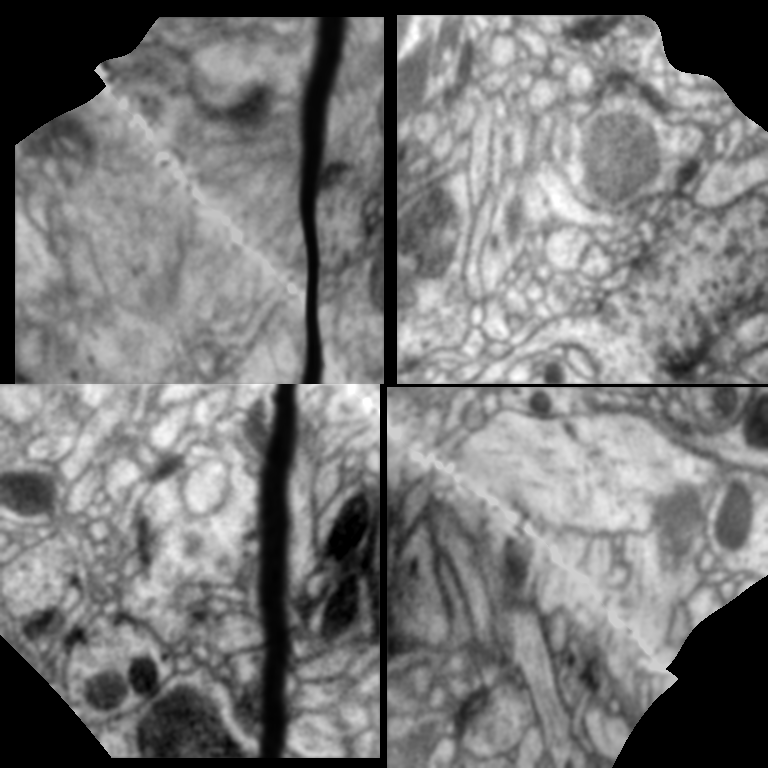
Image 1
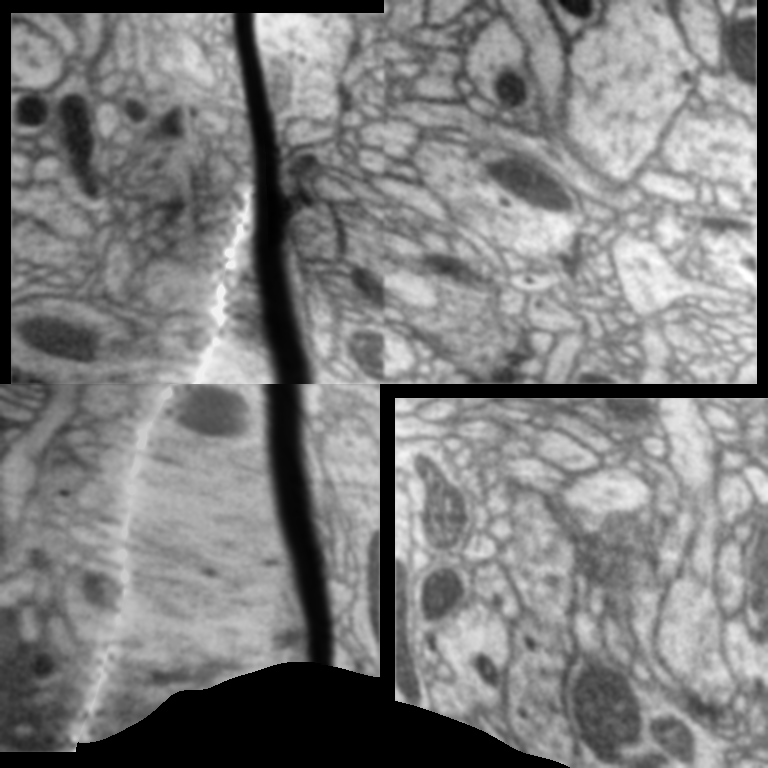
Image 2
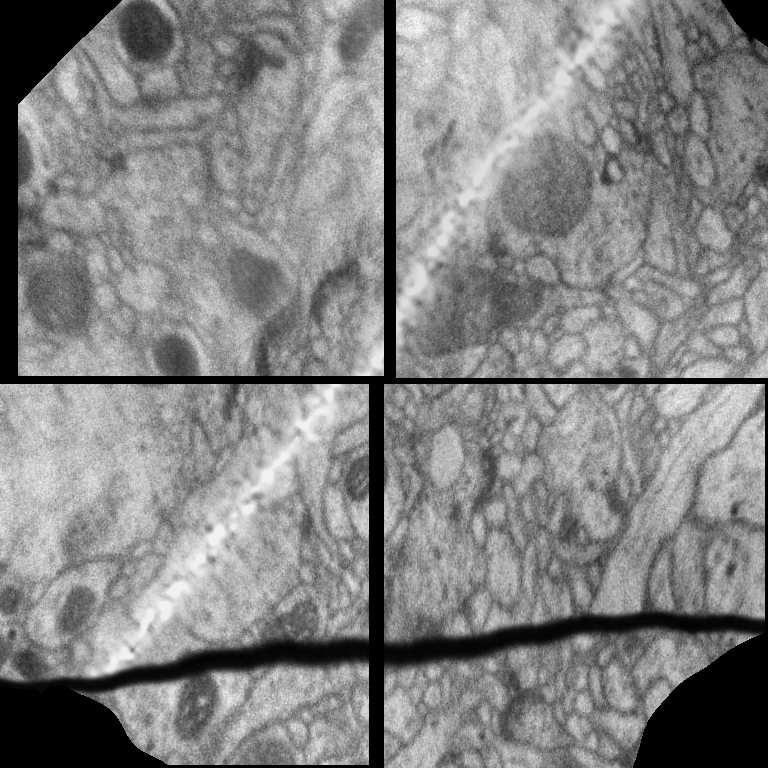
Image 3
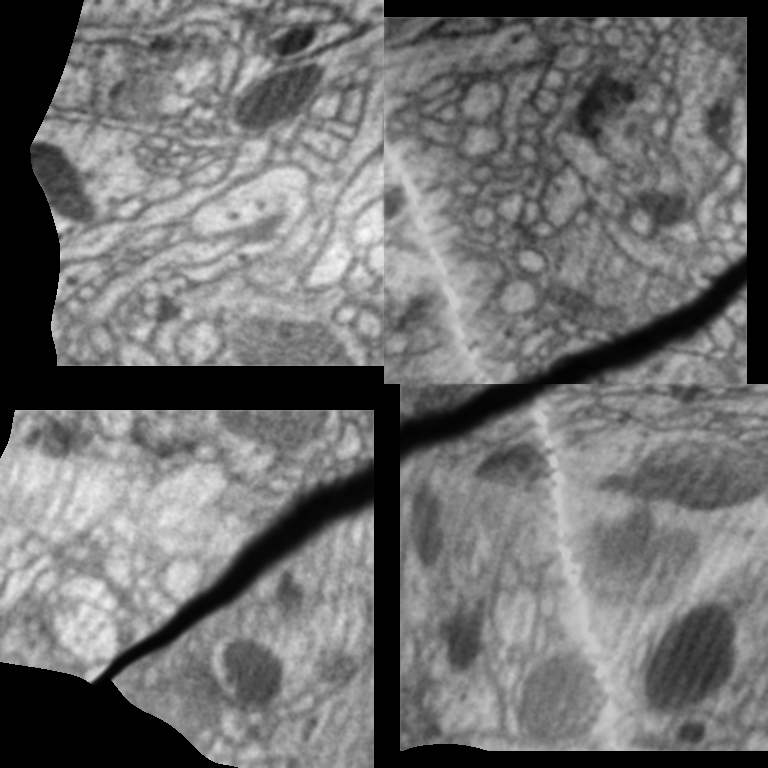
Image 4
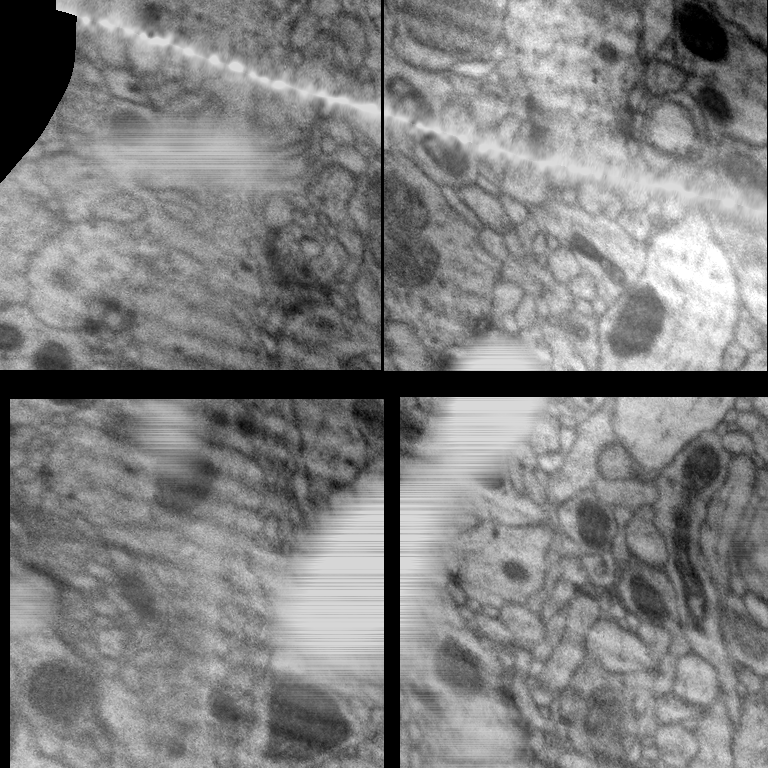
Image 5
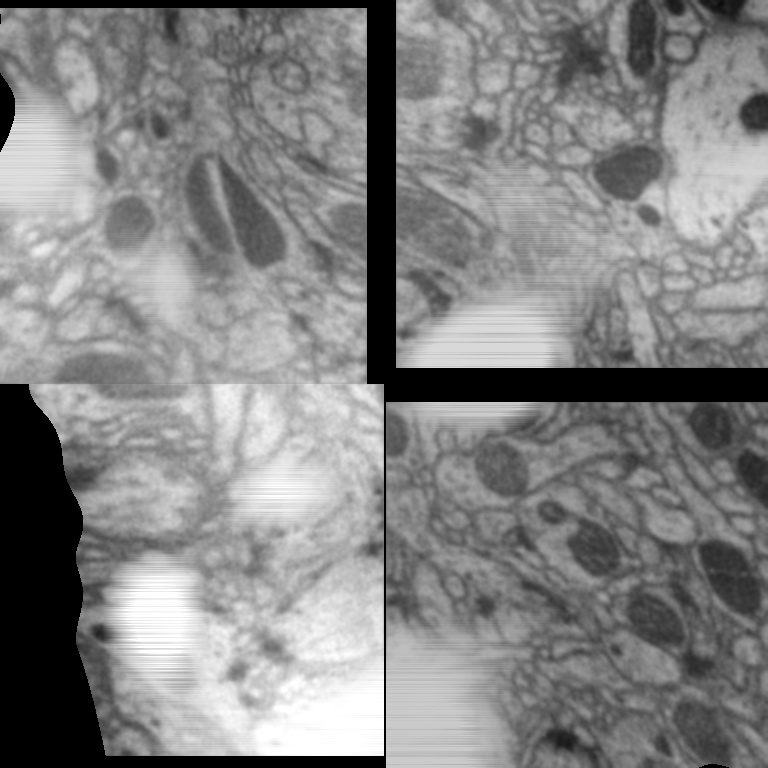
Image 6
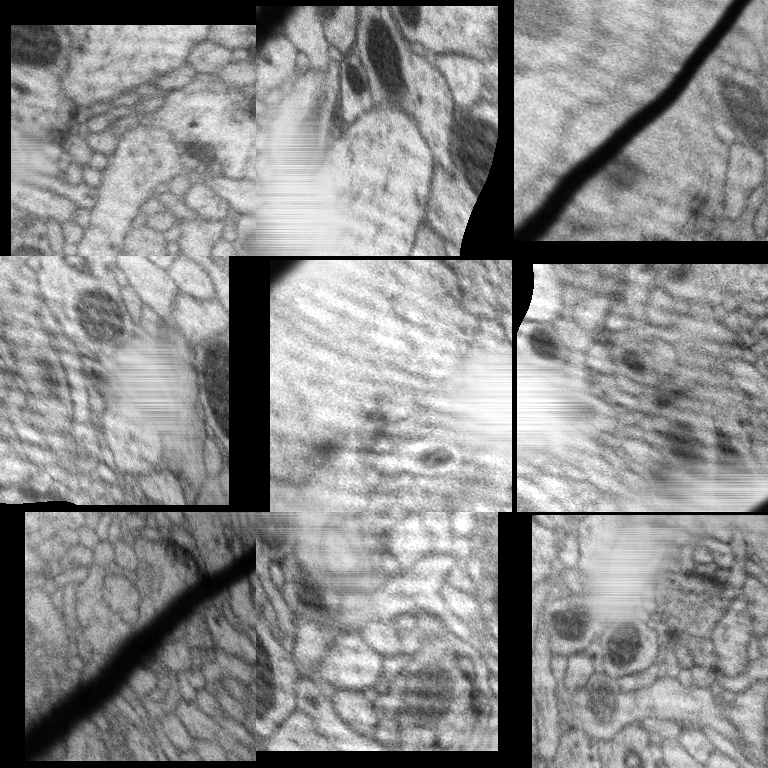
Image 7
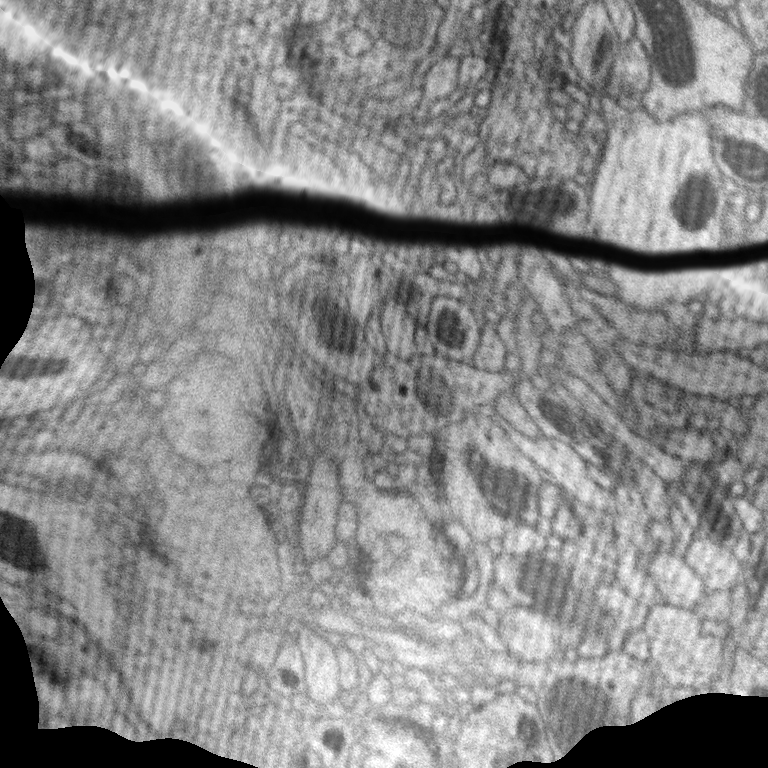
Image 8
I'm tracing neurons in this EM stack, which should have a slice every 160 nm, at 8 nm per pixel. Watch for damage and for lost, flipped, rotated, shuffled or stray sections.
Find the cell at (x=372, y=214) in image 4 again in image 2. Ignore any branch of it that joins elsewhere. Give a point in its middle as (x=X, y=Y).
(x=393, y=138)

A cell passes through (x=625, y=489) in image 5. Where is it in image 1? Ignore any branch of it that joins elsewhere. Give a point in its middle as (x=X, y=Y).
(x=463, y=557)

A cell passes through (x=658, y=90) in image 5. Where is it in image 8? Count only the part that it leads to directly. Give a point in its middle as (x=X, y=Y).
(x=622, y=13)

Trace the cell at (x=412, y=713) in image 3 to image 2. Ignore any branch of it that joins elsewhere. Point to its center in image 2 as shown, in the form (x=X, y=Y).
(x=611, y=492)

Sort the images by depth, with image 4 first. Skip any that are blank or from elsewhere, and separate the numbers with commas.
4, 3, 2, 7, 6, 8, 1, 5

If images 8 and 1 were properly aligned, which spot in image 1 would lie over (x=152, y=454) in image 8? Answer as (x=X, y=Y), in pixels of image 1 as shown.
(x=137, y=264)

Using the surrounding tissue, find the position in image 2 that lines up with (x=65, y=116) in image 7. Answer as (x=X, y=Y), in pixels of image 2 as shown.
(x=578, y=248)

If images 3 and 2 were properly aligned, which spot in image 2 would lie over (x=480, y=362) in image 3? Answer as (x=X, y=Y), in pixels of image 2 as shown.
(x=318, y=217)

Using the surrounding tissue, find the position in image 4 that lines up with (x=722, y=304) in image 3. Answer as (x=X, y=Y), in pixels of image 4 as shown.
(x=294, y=140)

